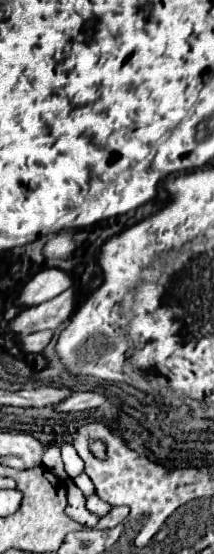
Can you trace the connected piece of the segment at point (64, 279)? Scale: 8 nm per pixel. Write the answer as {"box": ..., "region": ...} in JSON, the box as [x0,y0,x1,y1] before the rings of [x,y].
{"box":[17,269,73,307],"region":[[[41,269],[37,275],[33,275],[29,279],[29,283],[23,285],[23,289],[17,297],[17,303],[23,307],[41,305],[41,303],[61,295],[69,287],[73,287],[71,273],[61,271],[61,269]]]}

